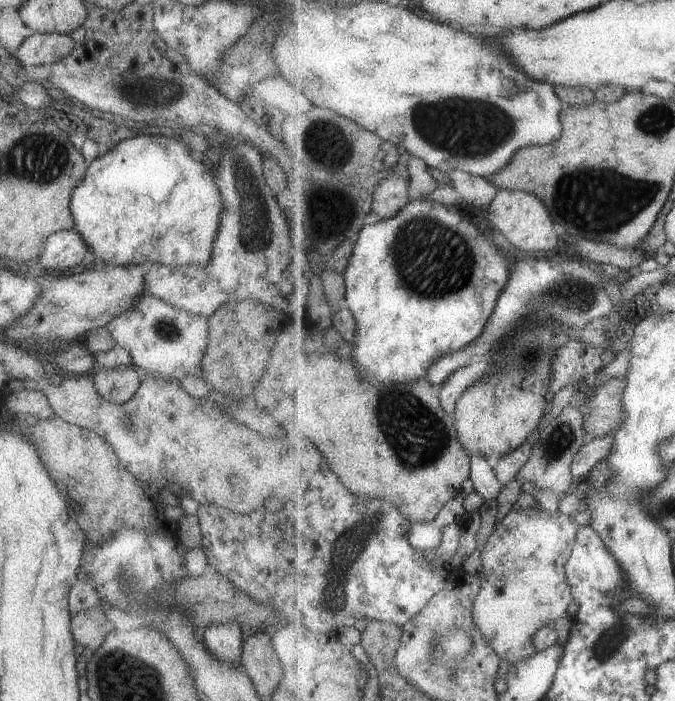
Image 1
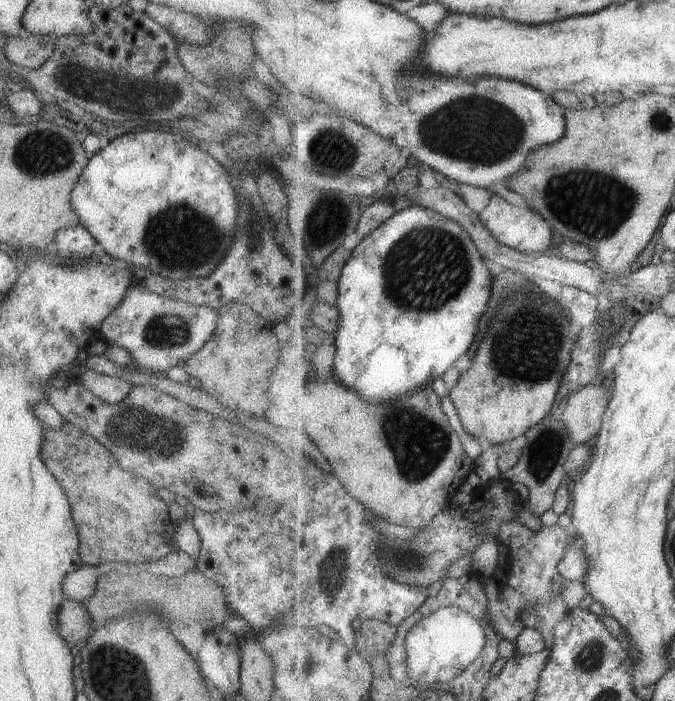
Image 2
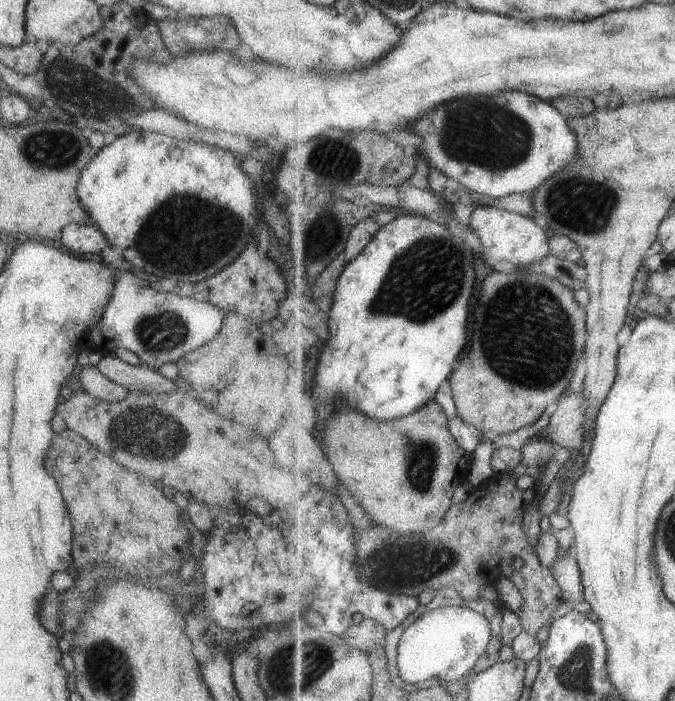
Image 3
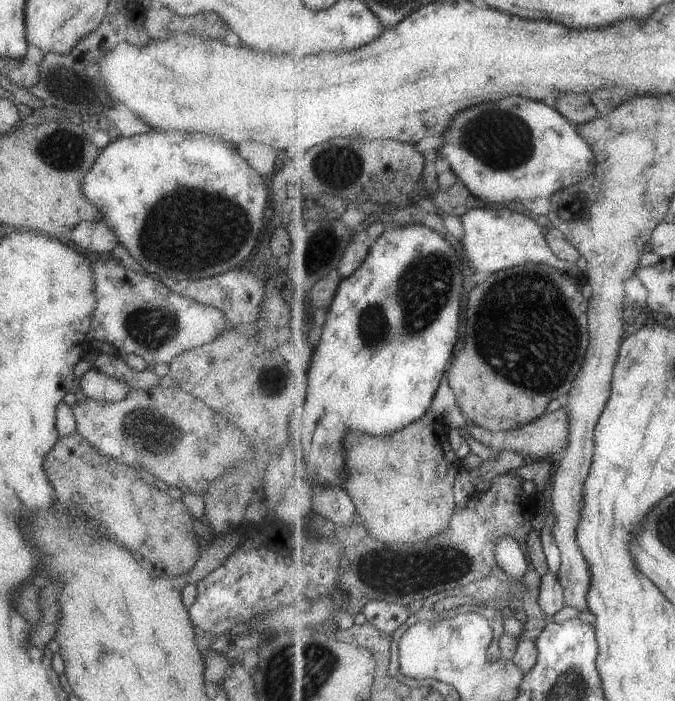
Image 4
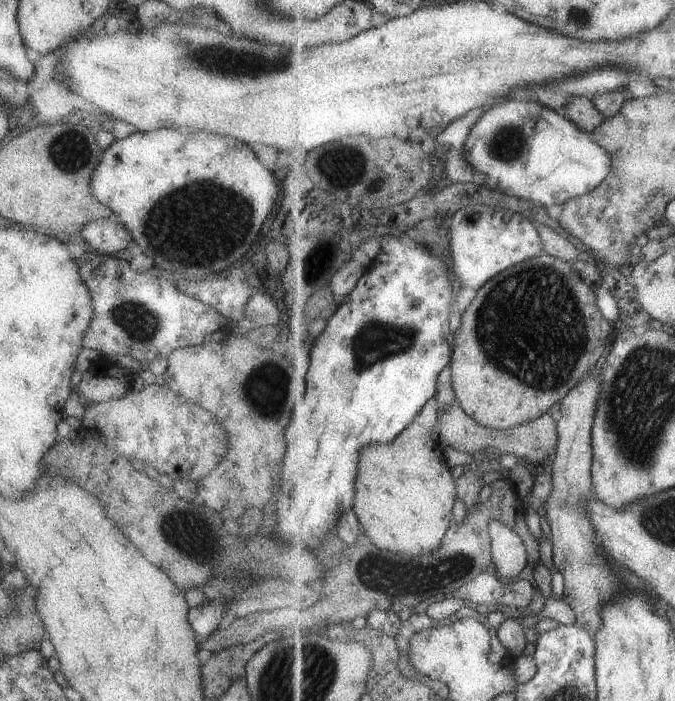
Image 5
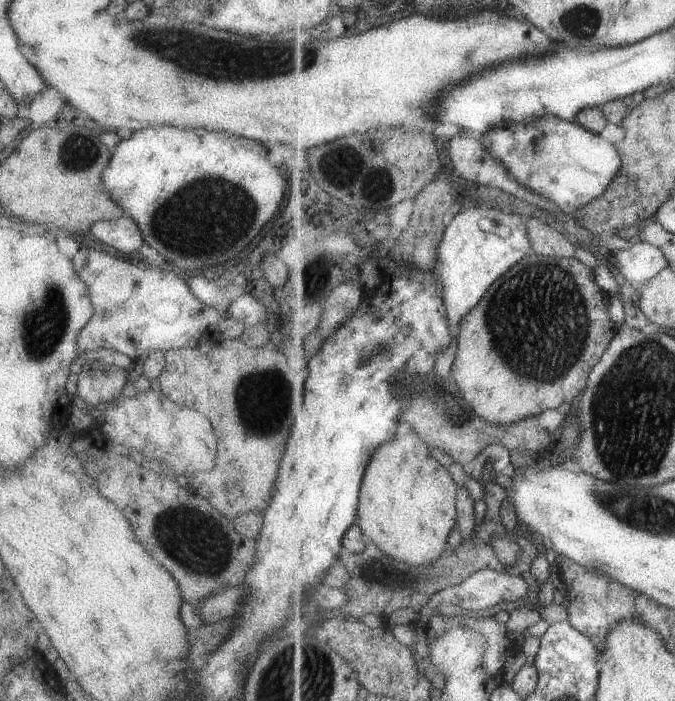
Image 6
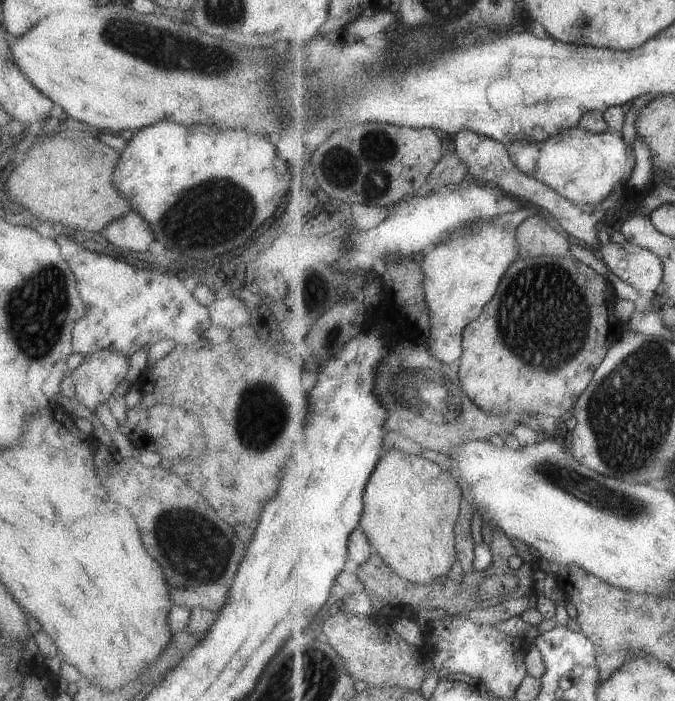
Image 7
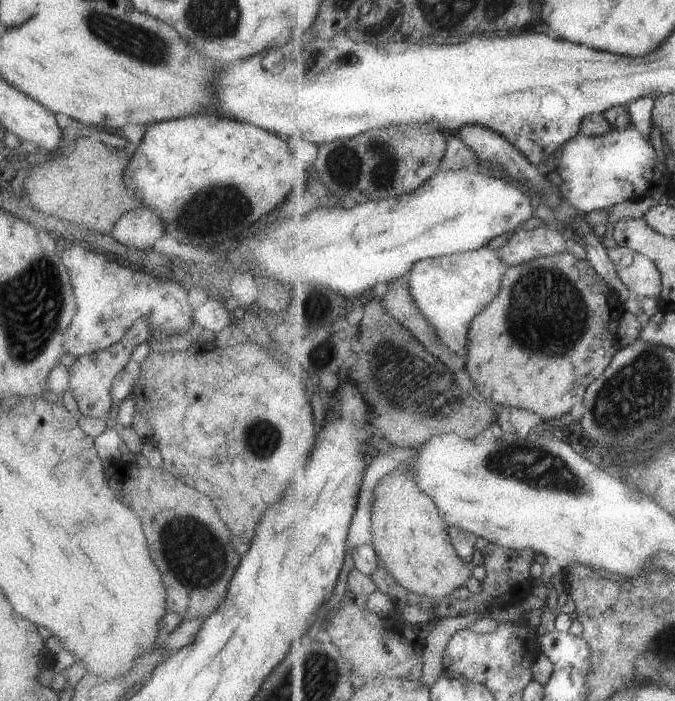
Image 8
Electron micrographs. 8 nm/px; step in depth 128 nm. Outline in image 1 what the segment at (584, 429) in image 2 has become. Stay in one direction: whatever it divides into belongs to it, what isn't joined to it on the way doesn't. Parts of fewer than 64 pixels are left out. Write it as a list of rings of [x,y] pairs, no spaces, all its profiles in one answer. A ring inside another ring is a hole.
[[[612,378],[593,390],[586,401],[586,410],[581,406],[583,428],[588,439],[603,436],[619,428],[625,420],[623,412],[623,392],[627,386],[627,378]]]

